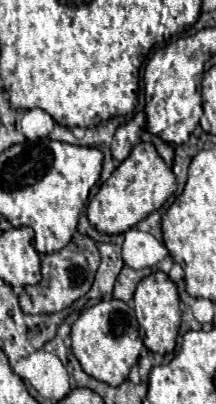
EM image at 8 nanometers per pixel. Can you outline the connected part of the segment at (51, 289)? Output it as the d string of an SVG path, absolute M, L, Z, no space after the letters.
M76 233L64 249L42 255L42 281L34 287L24 289L24 293L20 295L20 307L24 309L24 313L56 313L68 309L76 299L88 293L98 265L100 265L100 253L96 241Z

